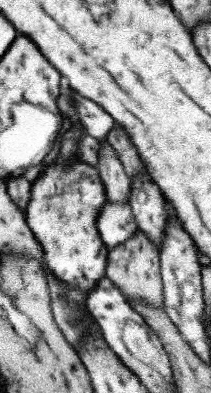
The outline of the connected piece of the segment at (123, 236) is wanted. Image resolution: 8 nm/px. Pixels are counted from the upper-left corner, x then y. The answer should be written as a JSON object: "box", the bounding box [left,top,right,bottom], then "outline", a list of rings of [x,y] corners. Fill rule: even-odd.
{"box":[96,201,137,250],"outline":[[[128,201],[123,203],[105,203],[101,205],[101,212],[97,215],[96,228],[99,238],[107,250],[129,239],[137,226]]]}

